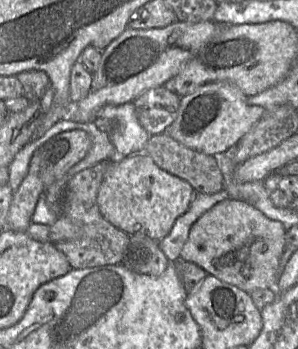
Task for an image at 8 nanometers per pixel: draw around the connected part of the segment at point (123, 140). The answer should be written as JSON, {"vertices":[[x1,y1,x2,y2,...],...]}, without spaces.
{"vertices":[[133,102,105,105,97,111,96,117,117,122,117,128,108,134,117,157,144,152,150,135,141,125]]}

